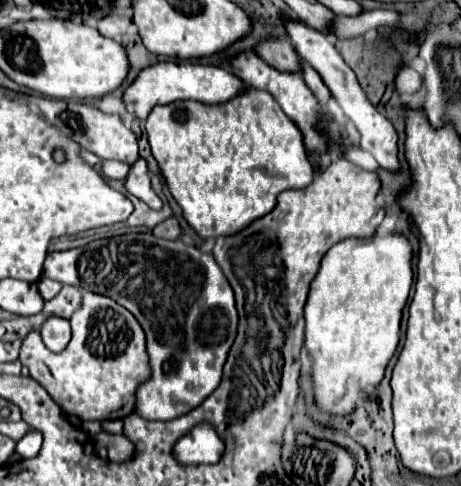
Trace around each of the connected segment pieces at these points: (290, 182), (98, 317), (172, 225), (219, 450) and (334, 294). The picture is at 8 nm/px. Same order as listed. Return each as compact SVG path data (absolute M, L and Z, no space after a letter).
M246 88L226 104L202 104L194 100L176 100L166 106L154 106L146 132L152 154L162 168L162 176L184 210L184 218L200 238L230 236L246 228L256 218L272 212L276 196L284 190L306 188L312 182L314 170L306 158L300 128L280 110L272 94Z
M94 292L84 294L82 306L72 314L70 324L72 340L66 350L54 354L45 347L40 333L32 330L22 342L20 362L68 416L78 416L80 420L126 418L134 412L138 386L152 374L142 326L124 306Z
M168 218L166 222L162 222L160 226L154 228L154 234L168 238L168 240L176 240L176 238L180 238L180 224L176 218Z
M202 422L196 424L188 434L184 434L172 448L172 456L182 462L182 464L216 464L224 454L224 442L222 438L216 434L216 428Z
M388 232L386 236L370 236L370 238L346 238L344 242L338 242L336 246L332 246L326 256L322 258L320 270L316 274L316 278L310 284L310 294L308 294L308 302L306 302L306 348L310 352L310 356L314 358L314 366L312 366L312 378L314 378L314 386L316 386L316 404L332 414L350 414L366 396L368 390L376 388L380 384L380 380L384 378L384 370L390 362L390 358L394 356L396 348L398 348L398 340L400 340L400 320L402 320L402 310L408 302L408 294L412 288L412 246L408 242L406 236L396 234L396 232Z

